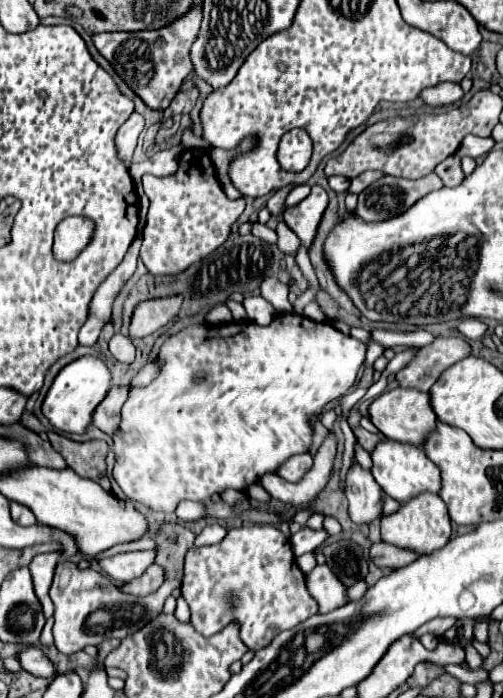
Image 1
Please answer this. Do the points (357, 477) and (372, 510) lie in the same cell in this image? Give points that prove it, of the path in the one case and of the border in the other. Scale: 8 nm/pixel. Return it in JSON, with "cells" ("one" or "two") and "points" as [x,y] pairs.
{"cells":"one","points":[[368,482]]}

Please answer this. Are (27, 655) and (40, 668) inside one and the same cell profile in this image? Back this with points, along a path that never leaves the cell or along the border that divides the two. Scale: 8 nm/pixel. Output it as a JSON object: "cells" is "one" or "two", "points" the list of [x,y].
{"cells":"one","points":[[35,665]]}

